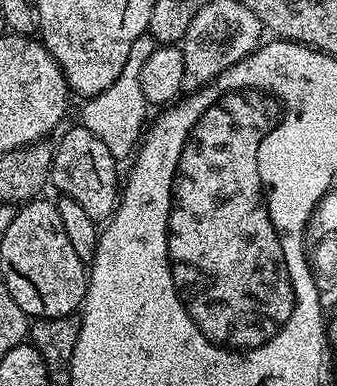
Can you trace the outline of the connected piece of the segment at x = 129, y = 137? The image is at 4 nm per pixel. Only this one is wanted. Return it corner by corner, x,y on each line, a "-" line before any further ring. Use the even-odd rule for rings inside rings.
147,32
138,36
138,40
134,40
134,45
130,48
130,56
126,56
126,64
122,68
118,80
114,80
114,84
110,84
110,88
106,88
106,92
96,94
83,103
84,111
81,112
79,121
87,130
94,132
94,136
98,136
98,140
102,140
102,144
106,144
106,148
110,148
110,152
117,160
124,160
128,149
130,149
130,154
134,143
141,137
142,131
145,129
144,117
147,116
148,110
150,111
150,103
146,100
146,96
142,96
140,77
142,76
142,64
146,64
146,60
150,60
157,45
158,43

